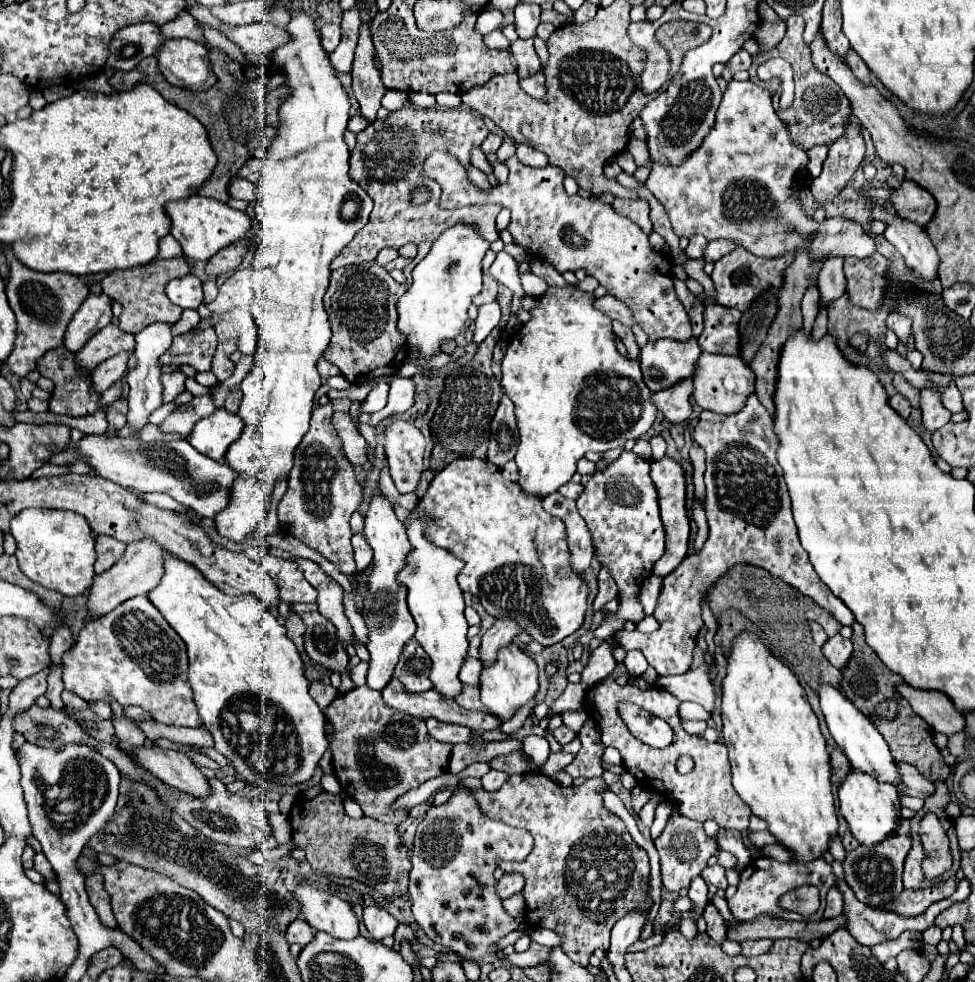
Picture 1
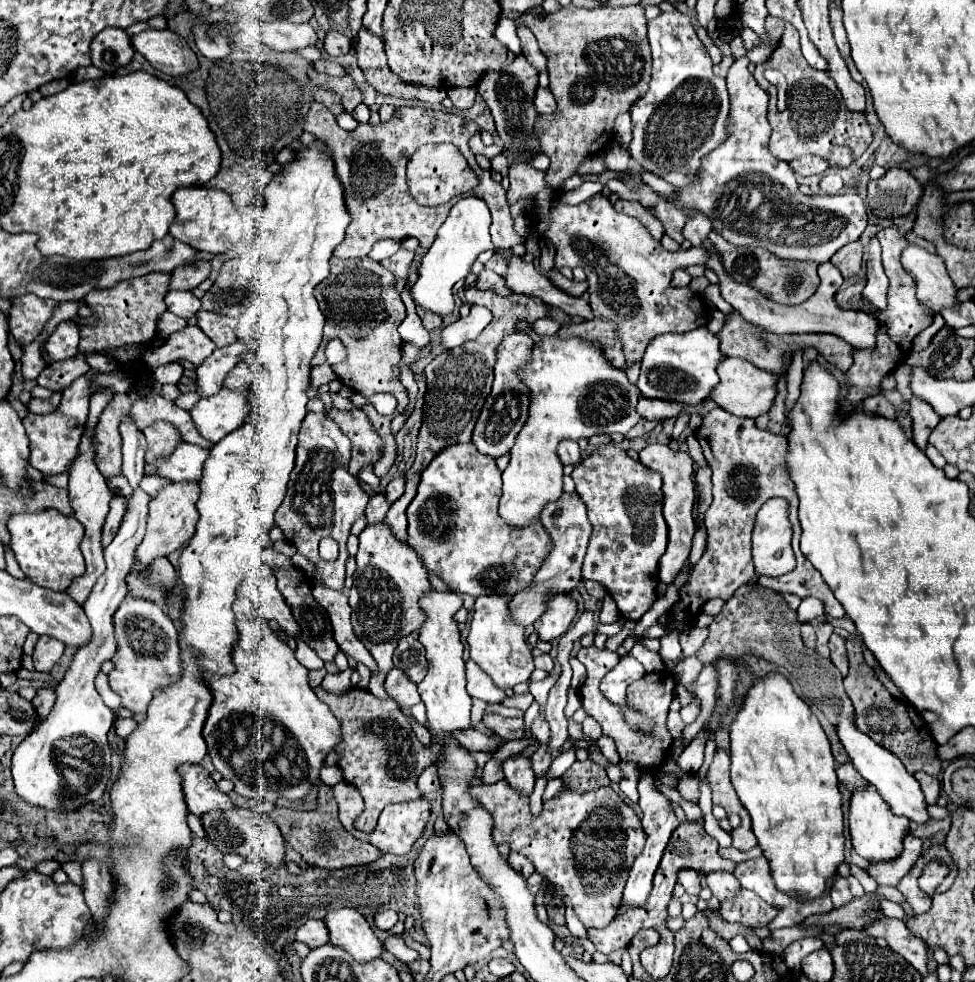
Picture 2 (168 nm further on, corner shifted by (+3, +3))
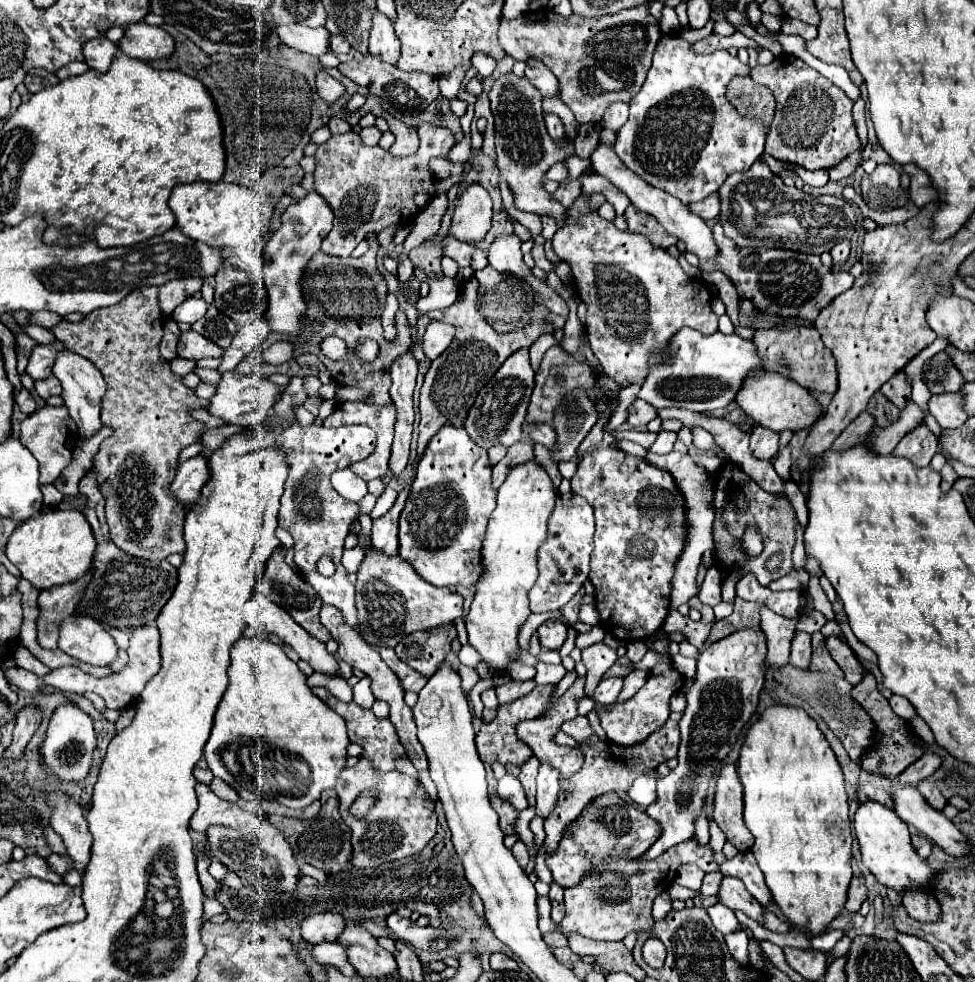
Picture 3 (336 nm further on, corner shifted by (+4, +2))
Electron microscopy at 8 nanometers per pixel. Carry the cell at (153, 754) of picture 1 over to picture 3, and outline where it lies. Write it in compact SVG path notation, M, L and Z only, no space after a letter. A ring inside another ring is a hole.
M196 783L198 809L190 819L190 827L194 831L206 831L210 825L226 825L226 827L242 827L250 821L250 813L242 811L236 803L220 799L206 783Z

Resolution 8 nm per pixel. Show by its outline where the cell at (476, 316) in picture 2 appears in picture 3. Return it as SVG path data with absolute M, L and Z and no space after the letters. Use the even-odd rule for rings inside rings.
M432 321L424 333L424 353L430 359L436 359L440 353L446 351L446 347L450 347L454 339L454 327L442 321Z

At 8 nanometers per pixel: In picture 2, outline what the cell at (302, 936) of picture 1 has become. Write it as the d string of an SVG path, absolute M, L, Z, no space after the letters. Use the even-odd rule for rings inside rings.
M309 920L297 930L297 940L305 942L311 948L319 948L329 942L327 926L323 926L323 920Z

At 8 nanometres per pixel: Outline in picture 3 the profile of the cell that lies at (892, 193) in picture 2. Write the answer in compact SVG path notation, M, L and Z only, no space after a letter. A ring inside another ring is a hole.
M878 165L872 175L864 175L862 197L872 211L890 211L910 201L910 193L900 185L900 173L892 165Z

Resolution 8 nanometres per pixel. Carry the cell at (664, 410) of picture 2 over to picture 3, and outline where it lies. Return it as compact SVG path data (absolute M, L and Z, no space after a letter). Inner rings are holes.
M636 399L632 405L630 405L630 419L628 423L632 427L644 427L648 425L652 419L656 419L658 413L654 407L650 407L650 403L642 401L642 399Z

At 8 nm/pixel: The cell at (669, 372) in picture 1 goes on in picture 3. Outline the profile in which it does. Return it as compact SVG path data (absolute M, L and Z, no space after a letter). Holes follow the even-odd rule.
M684 327L668 341L666 349L650 357L648 375L638 397L656 409L678 407L696 413L710 413L732 403L738 387L742 387L742 379L752 369L760 367L762 365L754 345L746 339L740 339L736 333L724 335L718 331L712 335L702 335L700 331Z

